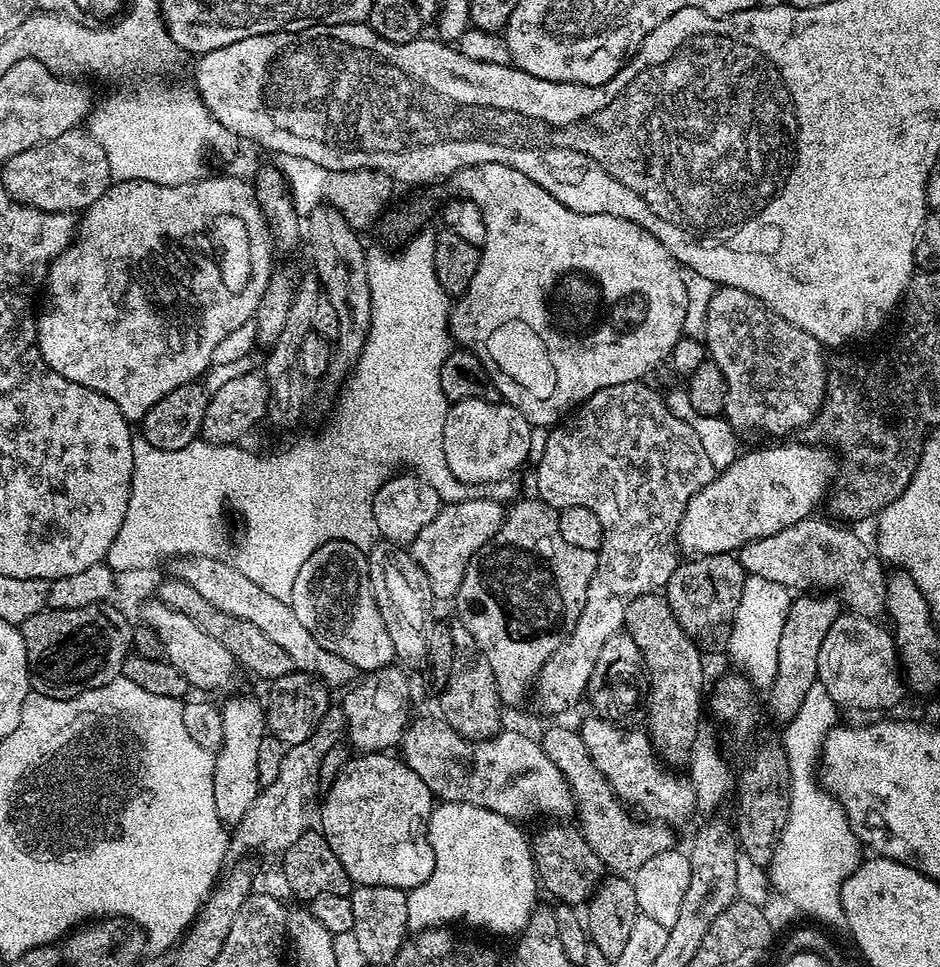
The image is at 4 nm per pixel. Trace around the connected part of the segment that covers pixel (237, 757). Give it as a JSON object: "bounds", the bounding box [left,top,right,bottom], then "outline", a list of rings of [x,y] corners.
{"bounds":[214,696,266,826],"outline":[[[236,696],[220,708],[222,746],[214,754],[214,808],[225,825],[234,826],[250,810],[260,792],[258,782],[258,749],[266,735],[264,704],[248,696]]]}

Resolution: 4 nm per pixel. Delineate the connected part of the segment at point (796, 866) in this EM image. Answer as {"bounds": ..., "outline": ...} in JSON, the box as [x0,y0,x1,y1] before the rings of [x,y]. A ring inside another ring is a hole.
{"bounds":[766,706,862,926],"outline":[[[805,706],[798,710],[793,720],[787,721],[782,747],[790,762],[790,810],[774,850],[774,858],[766,869],[768,883],[775,895],[777,892],[785,896],[798,911],[821,920],[816,922],[824,926],[843,921],[840,891],[846,878],[853,876],[862,862],[862,845],[850,826],[848,815],[818,779],[824,739],[828,731],[838,724],[837,709],[827,707]]]}

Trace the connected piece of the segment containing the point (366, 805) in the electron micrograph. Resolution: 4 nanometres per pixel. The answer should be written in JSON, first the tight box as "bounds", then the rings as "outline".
{"bounds":[318,752,434,890],"outline":[[[365,752],[351,757],[322,796],[318,830],[338,854],[342,870],[359,886],[394,886],[411,890],[434,874],[434,850],[428,841],[432,792],[399,755]]]}

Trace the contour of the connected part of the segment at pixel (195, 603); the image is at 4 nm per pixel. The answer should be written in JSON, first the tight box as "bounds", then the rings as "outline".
{"bounds":[158,578,293,682],"outline":[[[175,578],[162,581],[158,599],[166,606],[170,606],[170,610],[178,610],[178,614],[186,614],[186,618],[198,622],[198,626],[202,626],[202,630],[206,630],[210,638],[218,638],[218,642],[222,642],[222,646],[230,650],[230,654],[237,662],[243,667],[245,664],[254,675],[261,676],[264,682],[277,680],[282,678],[282,674],[293,671],[292,659],[286,654],[286,650],[270,642],[270,638],[266,638],[266,634],[262,634],[262,630],[258,630],[254,622],[246,622],[246,618],[234,618],[210,606],[210,602],[206,602],[206,598],[202,598],[202,594],[198,594],[198,590],[194,590],[186,581]]]}

